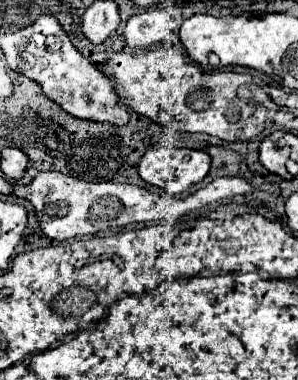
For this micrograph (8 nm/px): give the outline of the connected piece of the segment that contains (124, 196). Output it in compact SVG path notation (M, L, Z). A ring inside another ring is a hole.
M42 171L28 187L22 187L22 199L28 199L34 205L36 219L46 237L66 241L82 235L96 235L130 223L146 223L146 221L174 223L184 213L194 211L202 205L220 201L224 197L246 195L250 191L252 191L250 183L240 177L220 177L186 199L174 199L170 195L154 195L138 185L122 185L112 181L88 183L58 171Z

